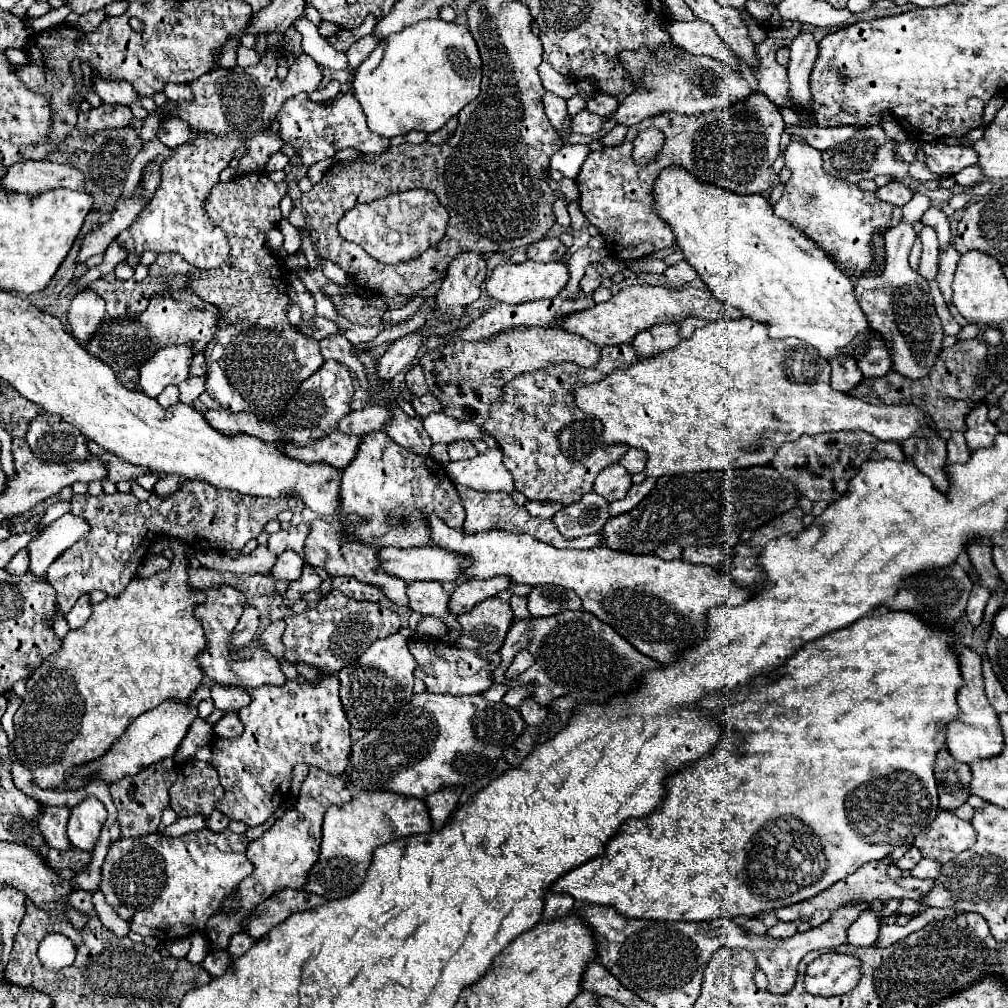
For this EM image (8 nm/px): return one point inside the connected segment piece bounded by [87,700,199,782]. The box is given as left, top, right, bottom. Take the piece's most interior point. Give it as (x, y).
(154, 736)

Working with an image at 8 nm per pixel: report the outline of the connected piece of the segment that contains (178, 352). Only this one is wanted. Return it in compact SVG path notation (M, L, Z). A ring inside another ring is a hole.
M167 346L157 350L157 354L147 360L139 370L139 386L149 396L155 398L171 384L179 384L189 376L191 364L189 346Z

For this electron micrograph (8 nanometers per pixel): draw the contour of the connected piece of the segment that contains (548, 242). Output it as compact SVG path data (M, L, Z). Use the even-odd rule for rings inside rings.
M541 238L529 246L529 258L537 262L555 262L567 254L567 246L559 238Z

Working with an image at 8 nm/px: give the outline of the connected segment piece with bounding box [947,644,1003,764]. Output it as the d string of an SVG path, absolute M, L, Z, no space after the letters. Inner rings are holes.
M957 644L955 652L961 660L961 672L963 672L965 682L963 682L961 690L957 692L957 704L961 708L961 714L959 714L957 720L953 720L947 726L947 748L949 748L951 756L957 762L973 764L977 760L995 758L997 754L1001 754L1001 750L1003 750L1003 732L1001 732L1001 726L999 726L999 714L987 702L987 696L985 696L985 690L983 690L981 656L973 650L969 650L963 644Z

